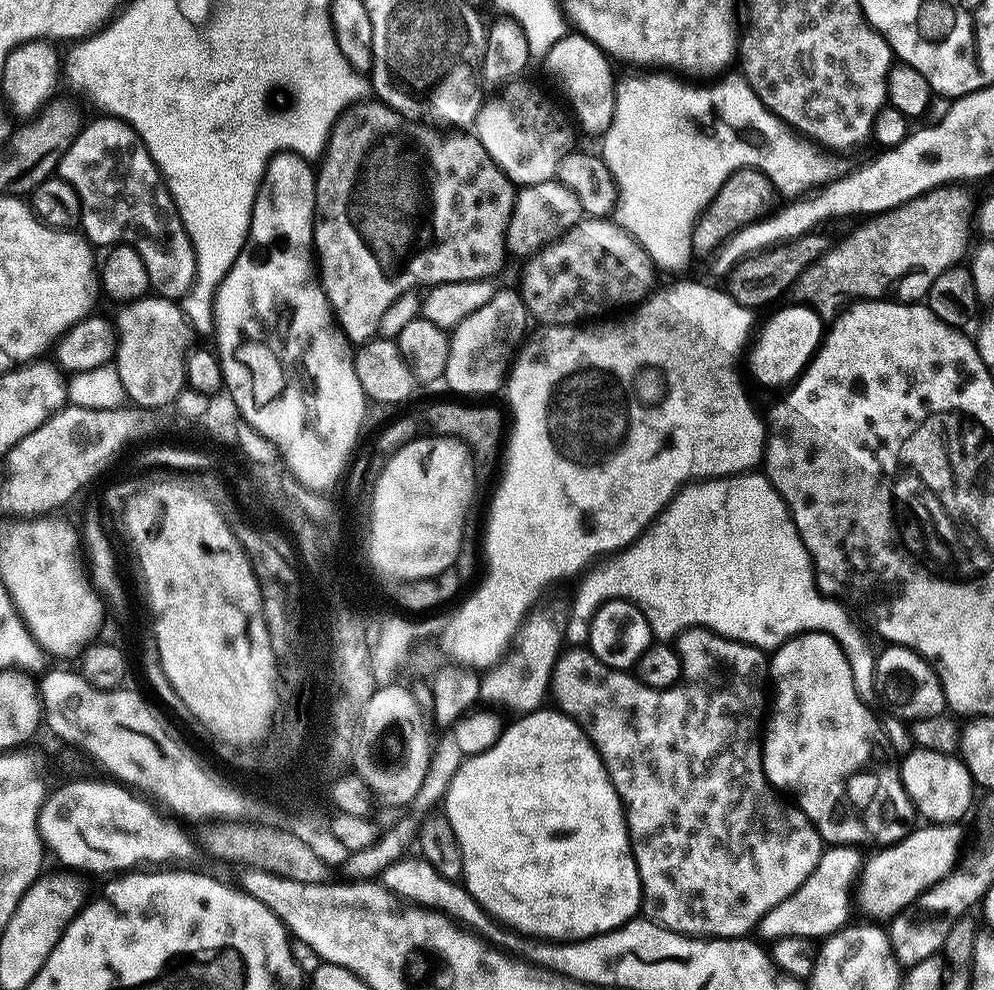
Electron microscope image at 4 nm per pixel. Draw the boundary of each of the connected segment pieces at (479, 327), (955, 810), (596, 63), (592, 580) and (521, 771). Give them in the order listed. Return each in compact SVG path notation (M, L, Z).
M497 290L486 306L474 310L474 314L451 329L443 383L449 384L456 392L465 392L468 398L479 397L476 396L479 392L496 392L499 388L501 391L509 375L510 365L525 339L524 331L528 324L528 307L524 305L519 291Z
M913 747L899 761L898 767L902 786L912 799L917 813L923 819L925 816L925 821L933 824L954 824L963 821L963 816L971 810L974 781L959 755L947 756L934 750Z
M565 34L562 39L548 45L547 56L550 57L550 62L554 62L554 68L560 68L564 99L567 107L574 113L575 123L581 129L584 127L590 135L603 137L614 118L616 105L618 80L617 77L612 77L613 61L604 55L595 40L579 34Z
M759 471L738 472L735 476L718 476L714 480L698 480L685 484L677 492L675 498L666 505L663 512L644 529L644 533L637 540L629 544L627 548L609 555L607 559L600 563L597 563L587 573L589 576L581 582L580 589L576 592L576 597L570 600L570 606L576 609L576 628L584 628L584 620L592 623L588 612L594 615L607 600L628 600L643 612L644 617L648 620L653 637L660 642L671 641L688 628L709 628L712 632L717 632L718 635L725 636L731 640L737 640L743 644L752 644L756 648L775 650L792 636L801 636L804 632L824 632L827 636L833 636L839 642L840 649L846 654L846 658L850 662L854 686L858 690L860 699L865 702L872 702L872 699L874 701L877 699L874 648L872 652L871 646L864 641L863 634L856 629L855 622L848 617L847 610L849 611L849 609L835 598L826 598L824 593L817 588L816 569L812 567L812 559L798 534L798 530L794 526L790 510L786 506L784 499L778 494L778 490L768 481L767 475L761 474Z
M537 710L521 715L503 729L489 749L476 755L469 755L456 769L453 780L448 786L442 801L443 815L447 816L454 834L458 838L458 846L464 855L464 875L462 883L480 903L480 907L488 913L493 921L501 920L520 932L525 932L528 938L540 942L569 942L590 939L594 936L622 927L641 911L642 897L640 894L640 875L636 859L632 853L632 845L628 838L628 822L624 818L624 805L612 785L608 771L604 768L602 758L596 753L596 747L588 740L579 724L570 716L565 716L559 710L544 712Z

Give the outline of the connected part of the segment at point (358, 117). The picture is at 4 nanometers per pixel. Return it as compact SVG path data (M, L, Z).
M371 98L372 100L365 99L363 102L357 102L352 105L351 108L341 112L337 117L335 124L332 126L332 132L328 135L328 142L322 149L322 155L324 155L324 161L321 162L320 168L318 164L318 171L316 172L316 223L314 225L314 256L318 261L318 275L320 283L324 286L324 293L328 296L328 301L332 307L332 311L336 313L336 323L344 332L344 335L348 337L349 341L353 345L359 346L368 343L378 333L379 322L386 310L392 303L395 302L399 296L419 289L419 284L423 286L435 286L438 284L449 284L450 282L462 282L463 280L492 280L496 278L496 275L504 268L504 256L509 255L508 251L508 227L510 226L510 218L512 217L512 211L514 210L514 202L516 201L516 194L518 191L517 185L512 183L512 179L502 171L500 167L494 162L494 158L490 158L490 154L486 154L486 150L481 146L480 139L475 134L466 133L464 130L448 130L450 132L443 136L440 132L435 132L432 128L415 128L413 121L408 118L400 124L400 128L388 129L388 115L390 115L390 109L387 104L381 102L379 99Z

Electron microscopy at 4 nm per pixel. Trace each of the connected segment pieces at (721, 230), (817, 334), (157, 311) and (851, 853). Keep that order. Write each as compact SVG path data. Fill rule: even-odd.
M742 168L729 178L718 190L718 194L706 206L706 210L696 220L692 231L692 250L697 257L711 257L724 247L735 232L740 232L746 225L763 220L773 211L772 203L778 199L778 193L768 179L755 168Z
M789 305L767 320L749 347L748 368L753 378L766 388L783 389L795 383L823 341L826 326L818 313L808 305Z
M155 294L125 303L121 308L123 309L118 314L118 322L116 321L117 348L114 365L122 380L127 399L137 407L153 410L161 410L160 408L168 404L173 405L177 394L186 386L185 368L193 347L191 344L196 339L192 325L177 301Z
M828 846L820 855L818 866L774 910L767 912L758 925L758 932L768 939L768 942L775 942L787 936L807 936L809 938L827 938L833 932L839 932L845 927L848 920L848 904L850 908L850 891L857 881L862 867L861 849L856 846Z

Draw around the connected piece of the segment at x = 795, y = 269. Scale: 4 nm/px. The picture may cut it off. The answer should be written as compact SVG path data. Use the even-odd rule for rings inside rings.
M819 231L807 232L793 240L783 241L779 246L771 246L750 256L745 256L737 264L731 265L727 273L728 284L726 291L731 294L742 306L759 310L763 304L772 304L780 295L787 293L795 284L797 278L811 266L830 247L830 240L819 236ZM732 272L732 273L731 273Z

